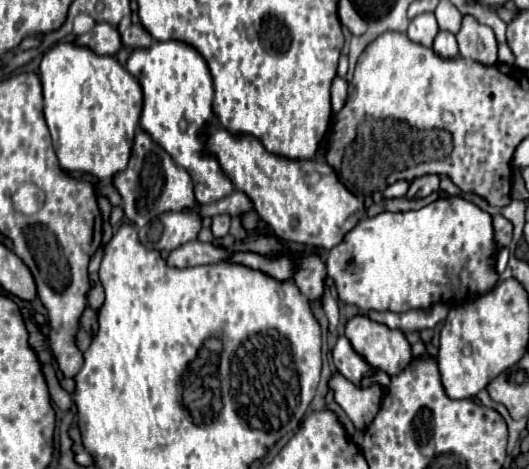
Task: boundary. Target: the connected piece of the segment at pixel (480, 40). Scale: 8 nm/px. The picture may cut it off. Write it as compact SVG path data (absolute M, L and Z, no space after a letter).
M463 17L463 27L457 35L459 51L463 59L471 59L483 65L497 63L497 39L491 27L477 23L473 17Z

